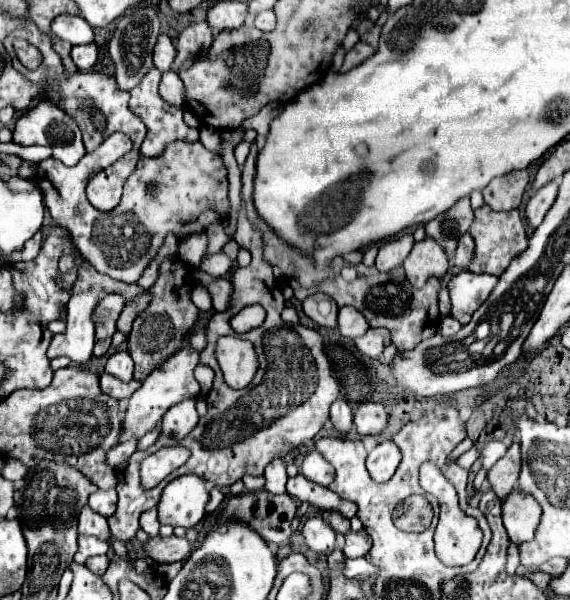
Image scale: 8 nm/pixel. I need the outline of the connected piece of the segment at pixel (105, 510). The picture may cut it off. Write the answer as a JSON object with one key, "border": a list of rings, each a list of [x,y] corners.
{"border":[[[97,490],[89,496],[89,508],[97,514],[109,518],[117,506],[117,492],[115,490]]]}

